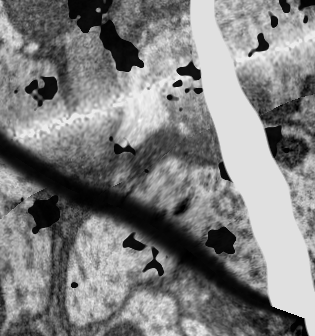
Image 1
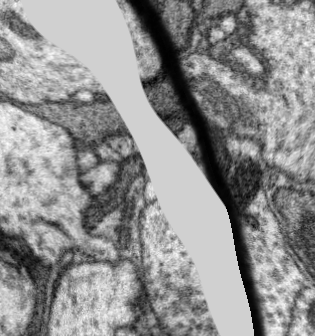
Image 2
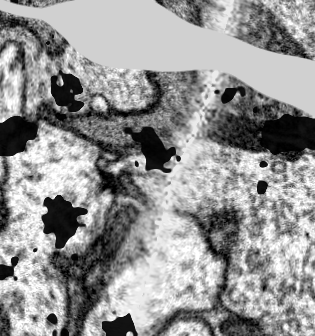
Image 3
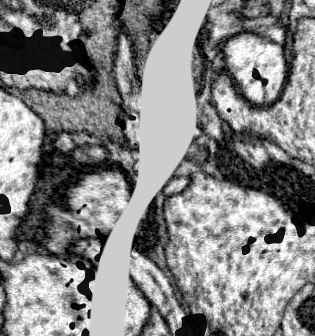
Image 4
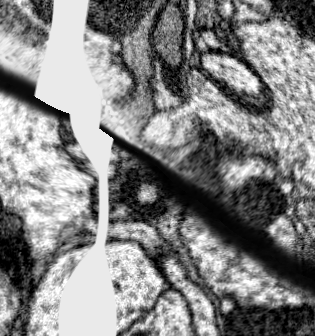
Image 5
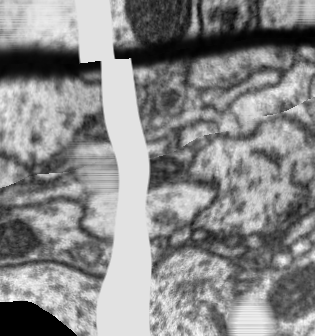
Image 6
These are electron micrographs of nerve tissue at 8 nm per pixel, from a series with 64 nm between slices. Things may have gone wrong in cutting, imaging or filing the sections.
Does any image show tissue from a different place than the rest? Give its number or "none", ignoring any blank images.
6

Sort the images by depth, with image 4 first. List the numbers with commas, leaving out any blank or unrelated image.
4, 5, 2, 1, 3

